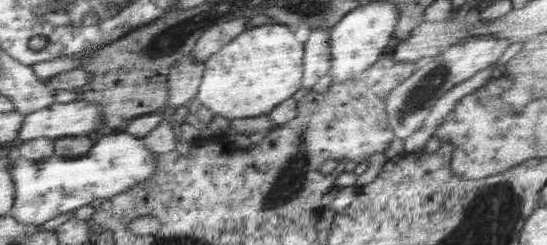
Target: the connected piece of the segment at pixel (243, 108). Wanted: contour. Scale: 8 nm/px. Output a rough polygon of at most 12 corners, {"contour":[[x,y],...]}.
{"contour":[[246,29],[205,61],[196,98],[228,119],[301,88],[304,44]]}

